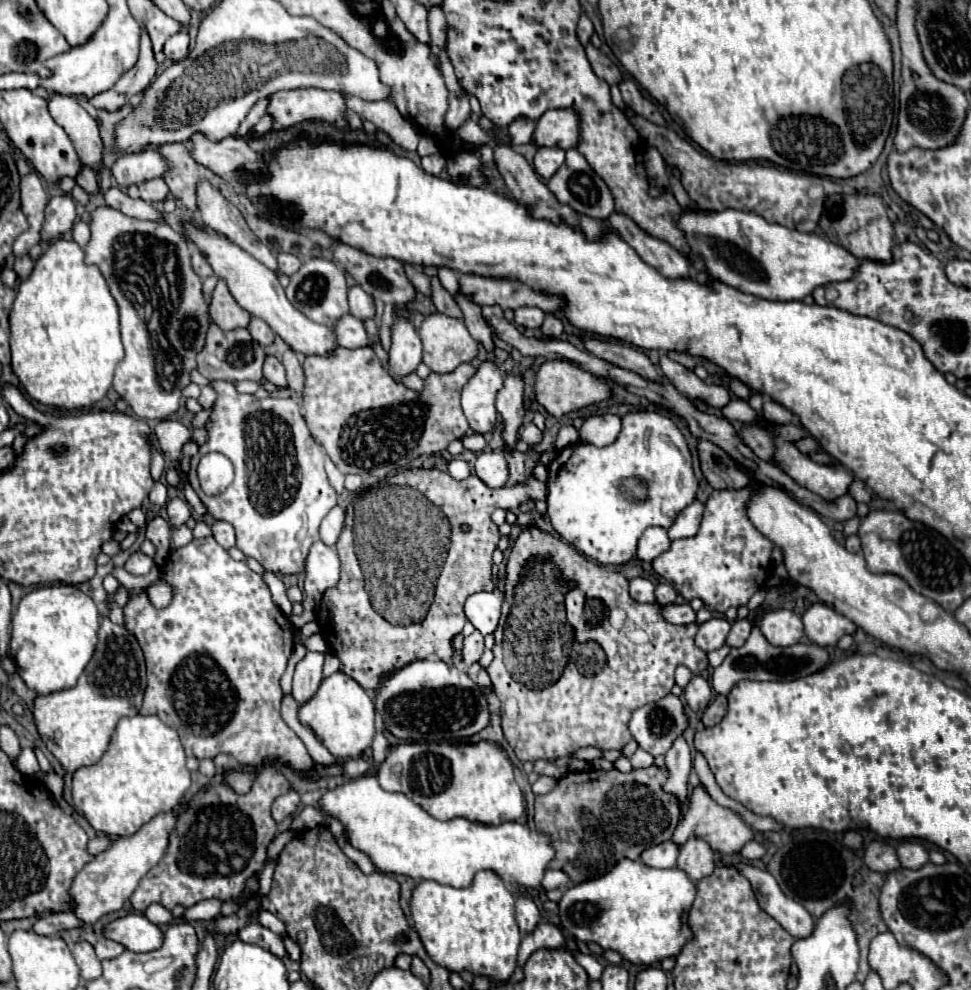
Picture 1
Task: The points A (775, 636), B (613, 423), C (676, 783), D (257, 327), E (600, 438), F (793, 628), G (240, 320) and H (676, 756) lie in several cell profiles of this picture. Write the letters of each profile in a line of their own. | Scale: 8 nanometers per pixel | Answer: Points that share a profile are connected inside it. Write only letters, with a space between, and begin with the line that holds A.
A F
B E
C H
D
G

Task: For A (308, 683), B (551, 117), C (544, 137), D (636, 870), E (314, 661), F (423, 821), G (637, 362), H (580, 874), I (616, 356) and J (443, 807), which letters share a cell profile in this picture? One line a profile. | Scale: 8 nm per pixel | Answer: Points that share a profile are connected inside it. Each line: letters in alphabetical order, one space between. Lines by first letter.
A E
B C
D
F
G I
H
J

